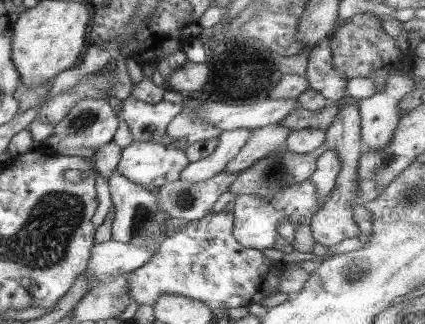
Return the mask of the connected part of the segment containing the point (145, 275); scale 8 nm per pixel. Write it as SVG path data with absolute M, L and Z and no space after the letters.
M221 211L209 213L200 220L189 221L179 230L175 229L171 234L167 232L159 243L159 251L155 253L147 264L137 270L127 273L129 279L129 295L138 305L153 303L159 299L159 295L173 293L196 301L204 302L209 308L239 308L249 307L252 304L261 303L265 296L271 296L277 292L277 286L287 265L283 261L269 259L262 250L245 249L233 236L234 216L233 211Z

